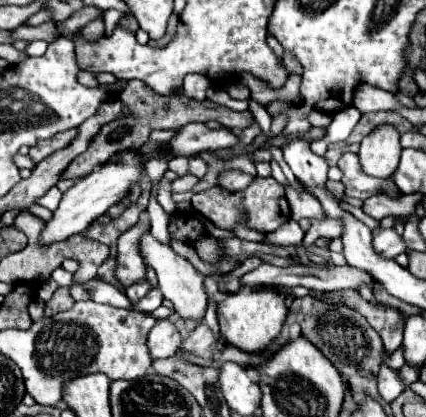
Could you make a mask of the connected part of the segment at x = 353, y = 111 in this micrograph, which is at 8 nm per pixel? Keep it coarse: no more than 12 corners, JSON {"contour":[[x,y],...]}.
{"contour":[[354,106],[336,112],[326,135],[311,143],[324,156],[329,144],[348,138],[361,113]]}

